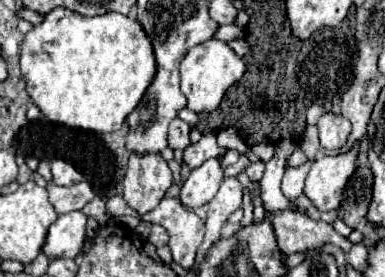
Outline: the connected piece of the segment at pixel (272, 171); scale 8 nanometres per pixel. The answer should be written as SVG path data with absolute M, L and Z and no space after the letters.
M281 140L275 144L275 156L265 164L263 178L259 180L259 196L267 214L277 214L281 208L291 208L291 200L287 200L281 192L281 178L285 172L287 158L295 150L291 140Z

